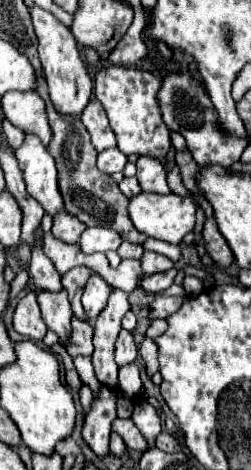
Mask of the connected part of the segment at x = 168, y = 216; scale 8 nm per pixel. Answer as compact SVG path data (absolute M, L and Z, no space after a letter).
M141 191L137 197L129 201L129 217L137 231L145 233L147 237L155 237L167 243L179 245L181 239L193 231L195 227L195 203L189 197L181 197L175 193L157 195L157 193L145 193Z

